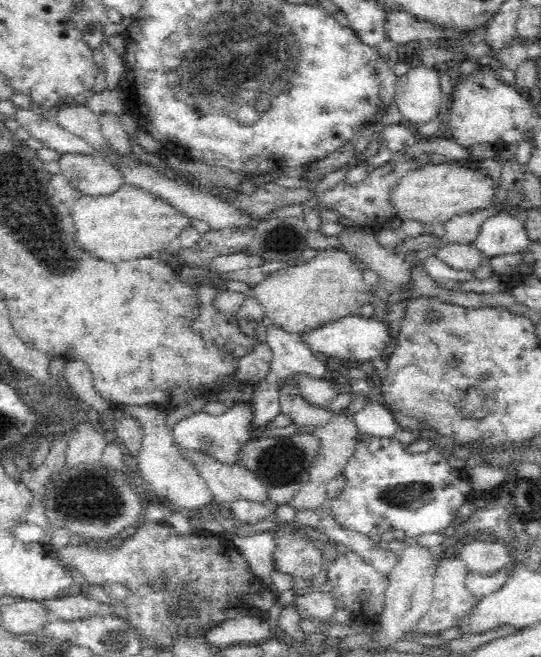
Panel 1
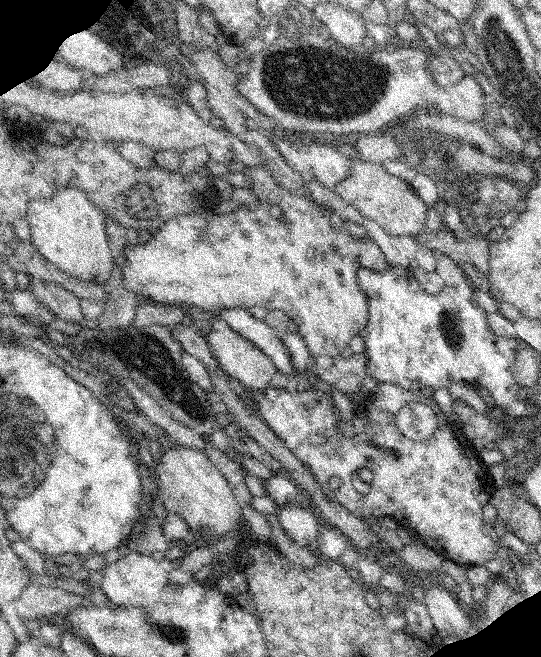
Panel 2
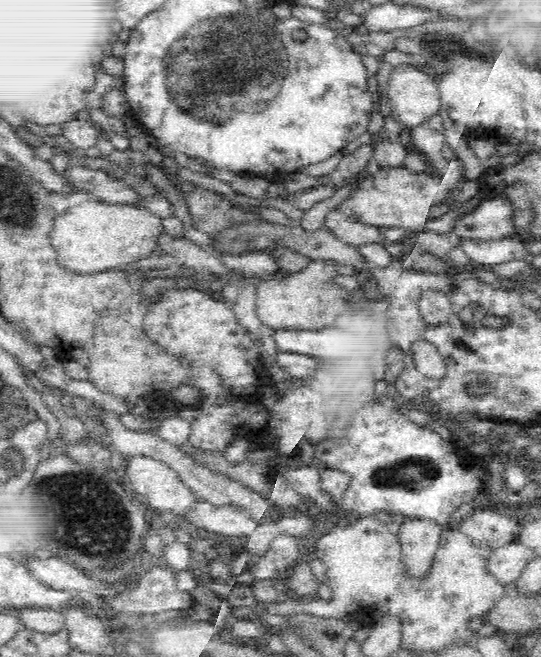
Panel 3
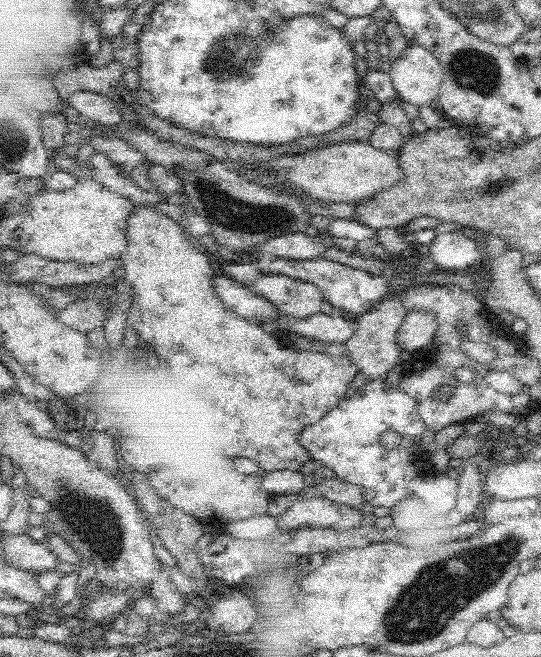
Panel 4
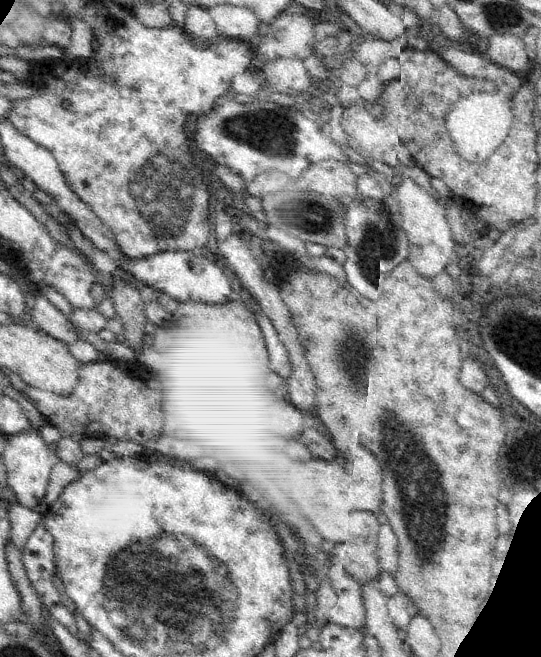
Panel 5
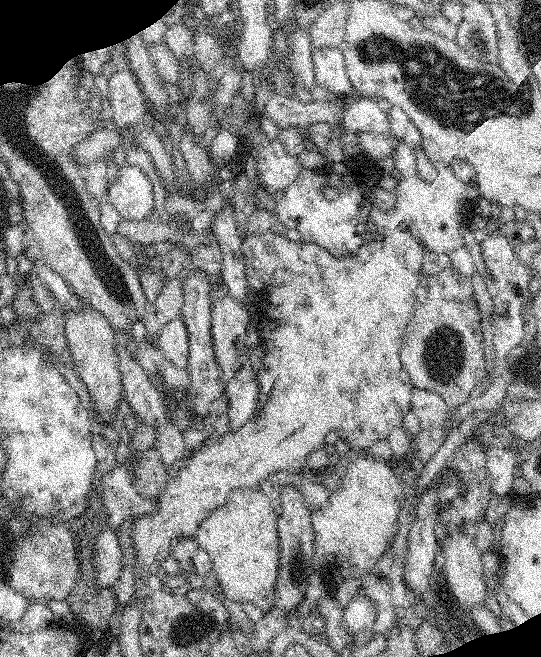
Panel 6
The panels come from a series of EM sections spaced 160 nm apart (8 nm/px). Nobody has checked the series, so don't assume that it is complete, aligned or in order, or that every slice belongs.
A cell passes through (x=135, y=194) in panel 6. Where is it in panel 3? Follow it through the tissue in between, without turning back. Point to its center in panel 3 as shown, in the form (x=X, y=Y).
(x=491, y=222)

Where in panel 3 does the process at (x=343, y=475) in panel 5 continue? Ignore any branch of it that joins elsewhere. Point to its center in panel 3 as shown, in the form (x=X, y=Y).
(x=94, y=237)

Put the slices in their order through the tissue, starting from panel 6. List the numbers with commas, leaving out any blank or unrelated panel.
6, 4, 2, 3, 1, 5

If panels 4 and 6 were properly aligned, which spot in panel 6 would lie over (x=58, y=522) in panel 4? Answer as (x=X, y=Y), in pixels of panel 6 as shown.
(x=530, y=457)

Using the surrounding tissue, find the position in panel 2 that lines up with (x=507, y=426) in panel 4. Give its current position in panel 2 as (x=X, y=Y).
(x=473, y=457)

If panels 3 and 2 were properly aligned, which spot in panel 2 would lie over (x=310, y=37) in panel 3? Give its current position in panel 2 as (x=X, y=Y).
(x=34, y=530)

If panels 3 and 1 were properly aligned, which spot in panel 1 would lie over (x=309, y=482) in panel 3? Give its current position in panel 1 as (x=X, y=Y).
(x=304, y=495)

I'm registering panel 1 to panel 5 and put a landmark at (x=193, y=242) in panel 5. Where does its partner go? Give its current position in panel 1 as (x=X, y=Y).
(x=387, y=378)

